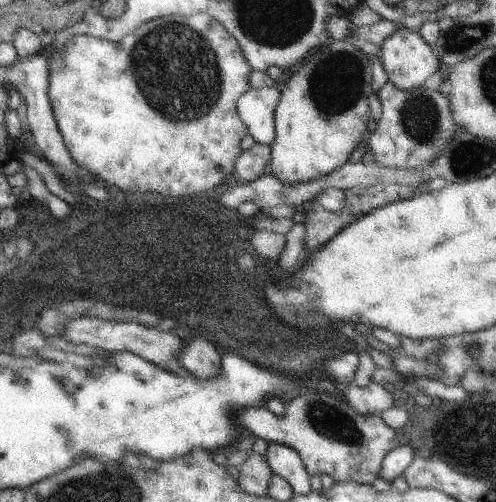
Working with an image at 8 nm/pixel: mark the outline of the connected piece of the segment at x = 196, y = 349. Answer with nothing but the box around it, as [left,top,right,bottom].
[180,337,220,378]

